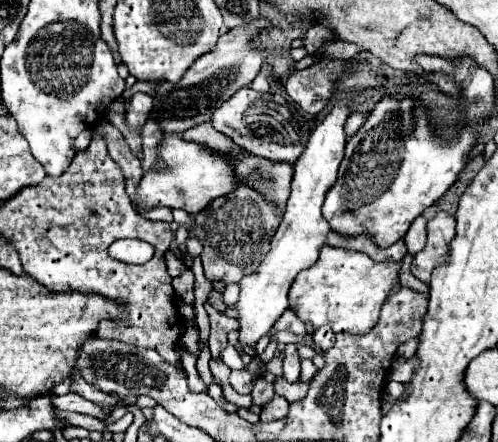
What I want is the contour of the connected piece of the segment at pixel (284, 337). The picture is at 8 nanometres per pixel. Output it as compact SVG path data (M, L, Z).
M273 331L273 333L271 333L271 341L273 341L273 343L277 343L279 347L281 347L281 345L287 345L287 343L305 343L305 345L311 345L317 353L321 353L321 355L323 355L323 351L319 351L319 349L313 345L311 335L307 335L307 337L297 337L297 335L289 333L289 331L281 331L281 333Z

